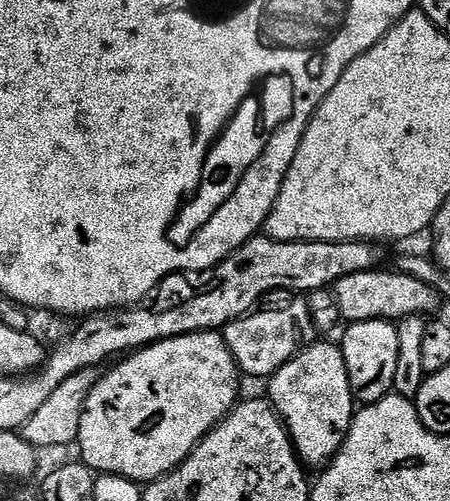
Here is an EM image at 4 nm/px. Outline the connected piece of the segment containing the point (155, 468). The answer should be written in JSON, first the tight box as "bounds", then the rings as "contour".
{"bounds":[78,331,241,483],"contour":[[[215,331],[170,337],[115,364],[93,387],[79,428],[78,456],[99,475],[112,473],[140,483],[159,481],[202,443],[241,397],[241,370]]]}

